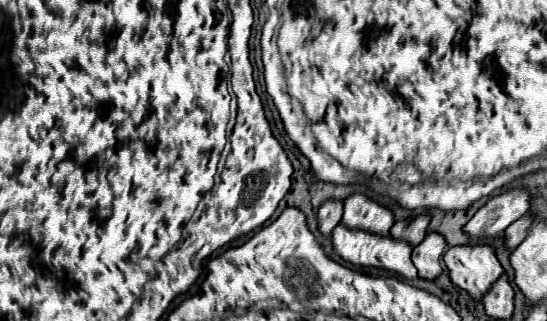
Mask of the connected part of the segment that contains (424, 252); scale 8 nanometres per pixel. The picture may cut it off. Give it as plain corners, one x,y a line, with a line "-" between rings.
429,232
421,244
413,248
413,264
421,278
433,280
441,272
441,256
445,252
445,236
439,232

